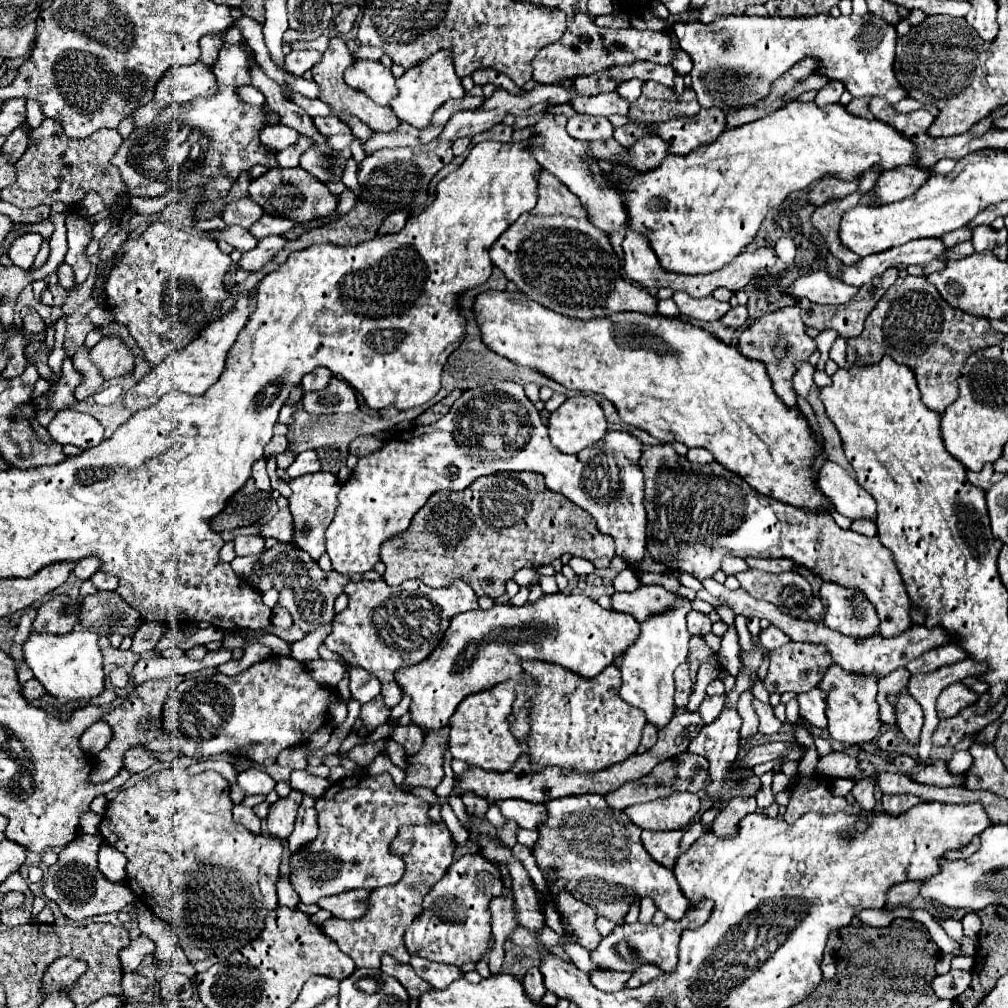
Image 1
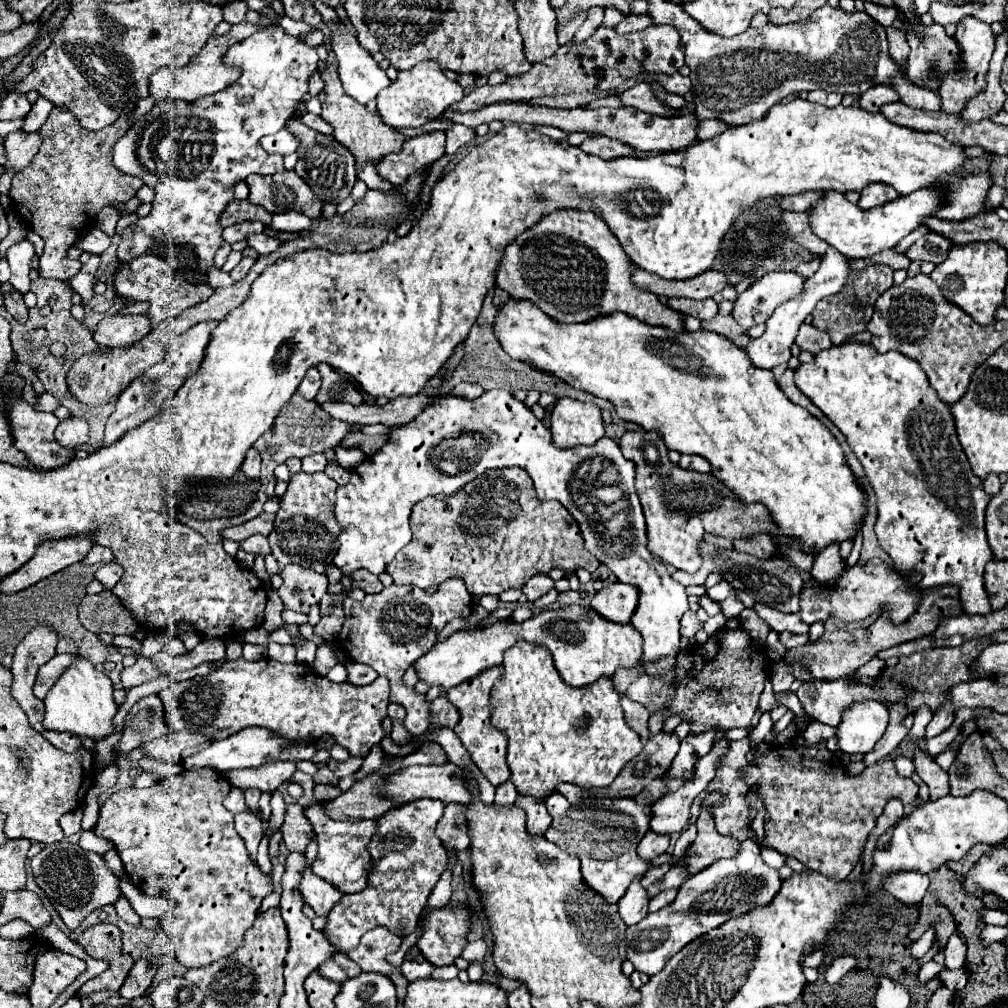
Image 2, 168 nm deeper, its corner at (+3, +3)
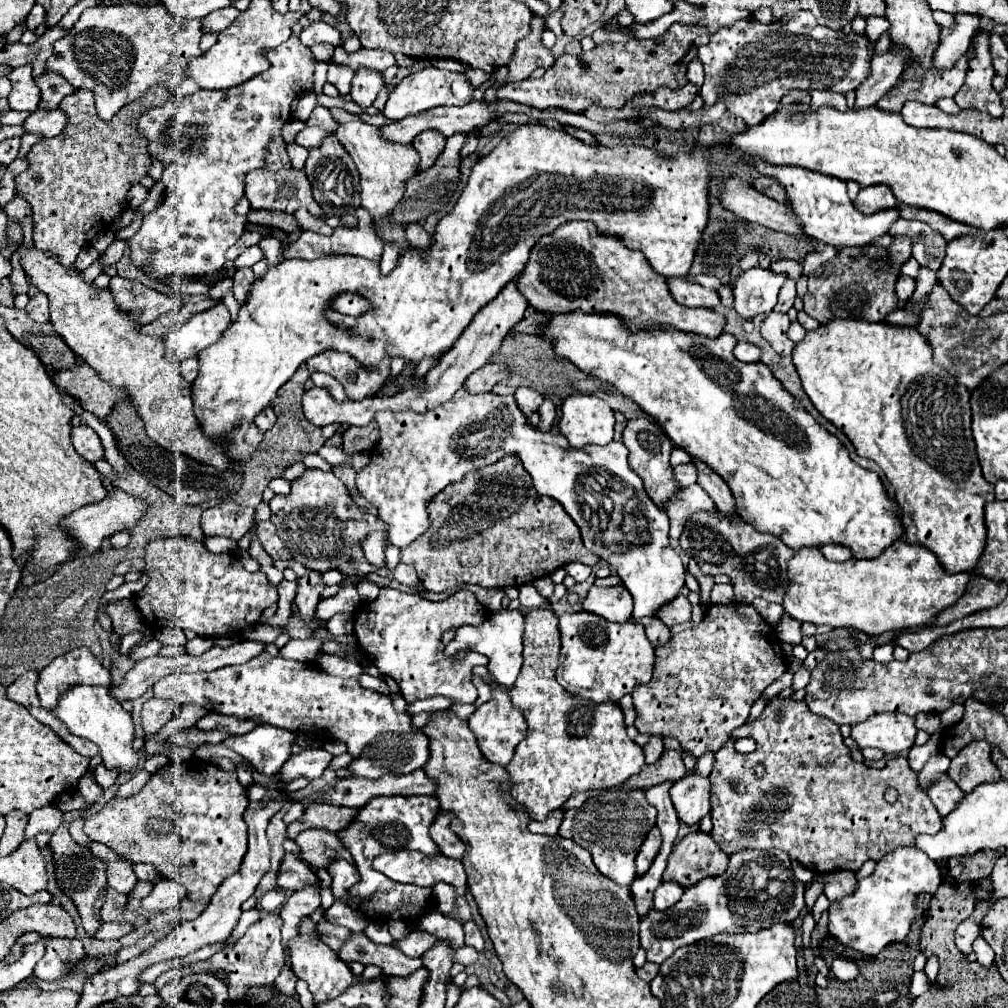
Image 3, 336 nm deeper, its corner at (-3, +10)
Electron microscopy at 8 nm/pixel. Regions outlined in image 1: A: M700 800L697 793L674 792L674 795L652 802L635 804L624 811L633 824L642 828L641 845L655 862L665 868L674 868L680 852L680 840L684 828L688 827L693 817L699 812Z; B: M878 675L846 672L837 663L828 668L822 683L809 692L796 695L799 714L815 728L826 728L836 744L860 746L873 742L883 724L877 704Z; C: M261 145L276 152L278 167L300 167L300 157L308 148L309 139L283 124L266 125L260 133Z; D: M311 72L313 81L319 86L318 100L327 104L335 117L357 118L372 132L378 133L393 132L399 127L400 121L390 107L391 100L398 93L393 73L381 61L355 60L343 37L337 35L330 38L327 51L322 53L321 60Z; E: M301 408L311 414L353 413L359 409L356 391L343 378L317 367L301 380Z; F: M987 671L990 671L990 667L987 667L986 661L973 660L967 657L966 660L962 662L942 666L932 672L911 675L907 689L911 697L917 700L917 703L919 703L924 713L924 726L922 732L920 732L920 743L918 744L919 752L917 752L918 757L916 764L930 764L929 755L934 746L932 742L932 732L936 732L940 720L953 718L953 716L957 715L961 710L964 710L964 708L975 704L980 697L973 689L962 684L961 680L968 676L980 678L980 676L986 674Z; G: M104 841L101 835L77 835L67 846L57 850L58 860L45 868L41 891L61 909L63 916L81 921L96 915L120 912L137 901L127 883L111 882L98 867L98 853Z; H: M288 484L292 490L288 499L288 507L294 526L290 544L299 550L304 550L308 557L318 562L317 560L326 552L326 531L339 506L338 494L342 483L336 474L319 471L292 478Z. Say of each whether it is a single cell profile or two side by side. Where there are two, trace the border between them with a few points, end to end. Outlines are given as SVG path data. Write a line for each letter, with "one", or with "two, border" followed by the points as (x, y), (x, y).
A: two, border (642, 830), (663, 831), (683, 830)
B: two, border (818, 688), (826, 695), (826, 727)
C: two, border (300, 135), (295, 145), (276, 153)
D: two, border (355, 60), (342, 74), (344, 81), (349, 86), (368, 95), (377, 103), (389, 107)
E: two, border (332, 375), (327, 386), (320, 390), (303, 394)
F: two, border (960, 683), (950, 683), (937, 696), (935, 711), (940, 719)
G: one
H: one

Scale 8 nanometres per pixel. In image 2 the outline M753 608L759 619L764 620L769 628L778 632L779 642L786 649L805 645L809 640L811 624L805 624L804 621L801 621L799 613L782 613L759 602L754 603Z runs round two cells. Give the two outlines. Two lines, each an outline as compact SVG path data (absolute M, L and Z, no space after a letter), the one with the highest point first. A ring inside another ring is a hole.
M759 602L754 603L754 611L757 617L764 620L769 628L779 633L789 631L792 634L809 634L811 624L805 624L801 621L799 613L782 613L769 605L763 605Z
M783 631L783 633L778 634L778 639L779 642L789 650L805 645L809 640L809 634L792 634L789 631Z

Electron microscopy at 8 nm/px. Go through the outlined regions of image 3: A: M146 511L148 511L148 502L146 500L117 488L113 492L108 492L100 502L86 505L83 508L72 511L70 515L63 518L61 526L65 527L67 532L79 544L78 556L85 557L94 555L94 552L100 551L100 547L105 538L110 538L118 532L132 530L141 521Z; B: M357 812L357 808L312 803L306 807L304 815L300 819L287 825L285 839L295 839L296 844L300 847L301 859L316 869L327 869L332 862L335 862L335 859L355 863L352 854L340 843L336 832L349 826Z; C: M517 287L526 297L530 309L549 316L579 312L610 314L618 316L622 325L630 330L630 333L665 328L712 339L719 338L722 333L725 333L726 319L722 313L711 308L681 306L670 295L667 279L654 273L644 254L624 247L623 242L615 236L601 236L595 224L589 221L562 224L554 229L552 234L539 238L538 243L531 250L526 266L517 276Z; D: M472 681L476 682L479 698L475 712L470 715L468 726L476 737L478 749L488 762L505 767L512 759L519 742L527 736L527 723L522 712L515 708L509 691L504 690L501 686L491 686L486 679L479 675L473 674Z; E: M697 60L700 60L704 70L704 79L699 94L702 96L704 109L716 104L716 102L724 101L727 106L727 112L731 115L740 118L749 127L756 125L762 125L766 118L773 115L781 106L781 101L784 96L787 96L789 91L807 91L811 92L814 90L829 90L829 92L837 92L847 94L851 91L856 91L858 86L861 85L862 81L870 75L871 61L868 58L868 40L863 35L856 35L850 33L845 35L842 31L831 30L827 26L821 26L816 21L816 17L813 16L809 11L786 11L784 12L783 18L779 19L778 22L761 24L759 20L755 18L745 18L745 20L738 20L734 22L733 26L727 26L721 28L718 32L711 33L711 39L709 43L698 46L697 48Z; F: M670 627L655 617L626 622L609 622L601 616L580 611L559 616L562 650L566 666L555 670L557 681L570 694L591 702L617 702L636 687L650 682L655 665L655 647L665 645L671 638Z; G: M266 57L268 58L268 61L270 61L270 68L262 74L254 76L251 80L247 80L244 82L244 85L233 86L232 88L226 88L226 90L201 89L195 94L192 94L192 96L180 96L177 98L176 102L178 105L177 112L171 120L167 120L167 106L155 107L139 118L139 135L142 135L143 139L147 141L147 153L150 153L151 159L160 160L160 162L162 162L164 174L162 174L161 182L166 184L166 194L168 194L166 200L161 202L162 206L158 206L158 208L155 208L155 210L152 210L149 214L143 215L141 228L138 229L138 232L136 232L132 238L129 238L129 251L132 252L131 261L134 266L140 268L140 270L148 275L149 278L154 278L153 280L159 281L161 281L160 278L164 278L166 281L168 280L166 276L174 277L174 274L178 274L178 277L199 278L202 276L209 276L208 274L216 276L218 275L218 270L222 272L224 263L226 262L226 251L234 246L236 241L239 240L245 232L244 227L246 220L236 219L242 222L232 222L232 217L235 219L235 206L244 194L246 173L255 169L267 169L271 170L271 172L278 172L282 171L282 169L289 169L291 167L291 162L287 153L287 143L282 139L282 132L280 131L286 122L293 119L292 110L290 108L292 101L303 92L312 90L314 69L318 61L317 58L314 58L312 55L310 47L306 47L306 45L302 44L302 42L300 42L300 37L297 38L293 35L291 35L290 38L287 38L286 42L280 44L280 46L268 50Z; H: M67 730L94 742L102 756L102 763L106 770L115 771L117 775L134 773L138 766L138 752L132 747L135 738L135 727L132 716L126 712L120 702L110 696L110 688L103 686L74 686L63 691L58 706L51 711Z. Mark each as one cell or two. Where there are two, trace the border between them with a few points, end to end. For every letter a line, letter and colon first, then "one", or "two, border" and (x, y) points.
A: one
B: two, border (335, 832), (320, 828), (306, 828), (295, 839)
C: one
D: two, border (492, 686), (490, 689), (493, 697), (477, 706)
E: one
F: two, border (629, 620), (637, 622), (643, 628), (645, 636), (654, 647)
G: one
H: one

